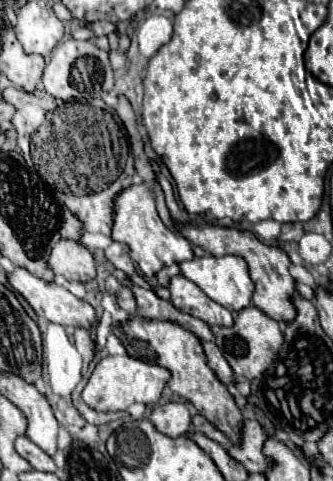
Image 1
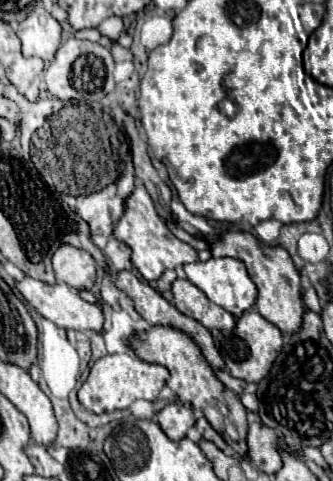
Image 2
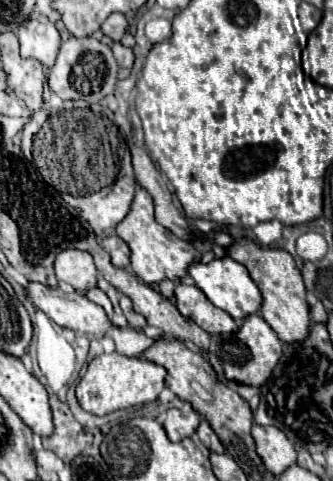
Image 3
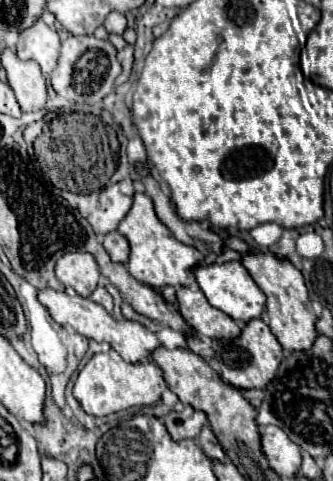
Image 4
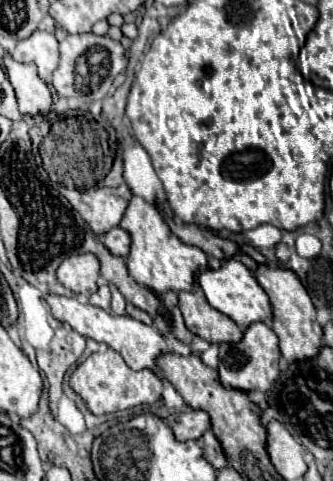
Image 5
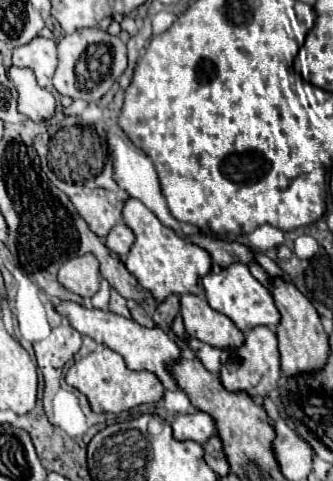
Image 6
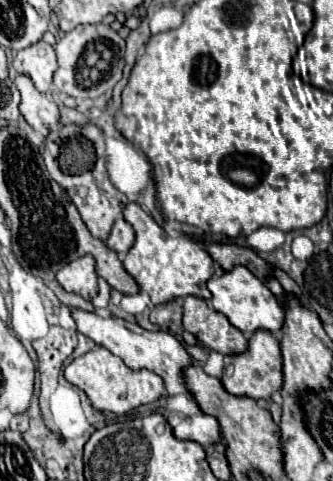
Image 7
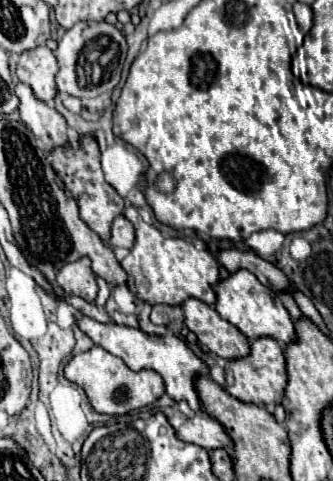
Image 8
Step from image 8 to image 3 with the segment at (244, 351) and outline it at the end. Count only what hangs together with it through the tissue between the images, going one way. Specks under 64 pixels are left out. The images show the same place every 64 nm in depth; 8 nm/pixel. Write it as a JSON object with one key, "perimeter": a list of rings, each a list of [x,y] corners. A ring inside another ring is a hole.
{"perimeter":[[[176,284],[176,306],[182,316],[194,320],[204,332],[212,334],[230,334],[236,332],[238,324],[224,310],[216,308],[198,286]]]}

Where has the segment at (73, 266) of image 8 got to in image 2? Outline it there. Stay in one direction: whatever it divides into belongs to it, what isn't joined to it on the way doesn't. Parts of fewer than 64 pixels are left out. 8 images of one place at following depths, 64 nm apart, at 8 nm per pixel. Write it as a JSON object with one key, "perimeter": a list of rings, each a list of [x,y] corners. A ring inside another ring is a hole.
{"perimeter":[[[60,246],[52,256],[52,266],[58,282],[66,282],[72,288],[90,290],[96,282],[96,262],[80,248]]]}

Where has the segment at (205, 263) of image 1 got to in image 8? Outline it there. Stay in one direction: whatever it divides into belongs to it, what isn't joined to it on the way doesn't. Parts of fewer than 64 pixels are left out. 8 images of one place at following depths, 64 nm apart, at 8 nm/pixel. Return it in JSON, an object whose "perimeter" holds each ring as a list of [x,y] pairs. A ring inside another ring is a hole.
{"perimeter":[[[238,270],[236,274],[232,274],[230,278],[218,282],[214,286],[218,302],[216,302],[216,312],[228,320],[230,324],[234,324],[238,330],[242,330],[242,334],[248,340],[256,340],[256,338],[274,338],[278,342],[284,344],[292,344],[296,342],[296,330],[294,330],[294,322],[288,314],[288,310],[284,308],[282,300],[264,284],[258,282],[258,278],[254,274],[250,274],[248,270]]]}

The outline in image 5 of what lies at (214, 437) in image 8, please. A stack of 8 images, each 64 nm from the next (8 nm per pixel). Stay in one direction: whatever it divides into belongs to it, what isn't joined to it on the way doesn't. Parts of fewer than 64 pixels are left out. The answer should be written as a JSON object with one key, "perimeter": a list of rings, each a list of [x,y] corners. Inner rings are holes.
{"perimeter":[[[204,410],[172,414],[172,416],[168,416],[166,422],[170,424],[176,440],[180,440],[180,442],[198,440],[204,432],[210,430],[210,416]]]}

